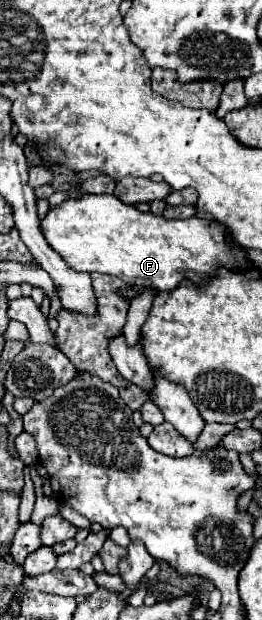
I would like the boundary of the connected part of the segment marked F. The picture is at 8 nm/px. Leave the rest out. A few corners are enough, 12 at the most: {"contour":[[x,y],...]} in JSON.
{"contour":[[83,195],[41,219],[75,271],[135,287],[245,265],[227,229]]}

